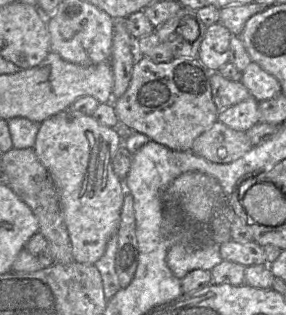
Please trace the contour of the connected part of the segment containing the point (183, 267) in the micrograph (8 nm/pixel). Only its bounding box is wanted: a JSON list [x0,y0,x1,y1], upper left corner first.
[166,245,222,280]

